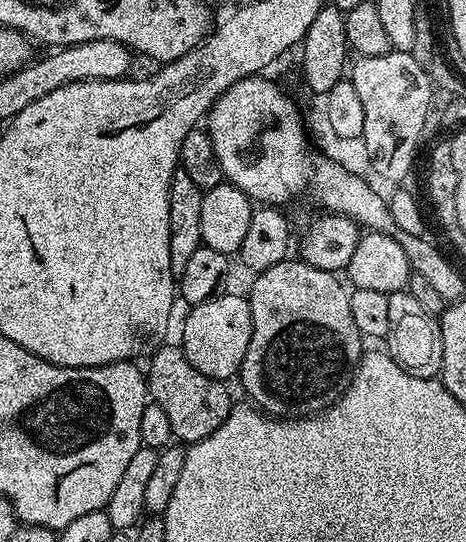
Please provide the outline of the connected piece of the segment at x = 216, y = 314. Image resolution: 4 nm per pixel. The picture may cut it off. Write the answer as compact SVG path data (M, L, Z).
M218 293L202 303L192 304L188 308L189 316L181 327L179 346L185 352L187 361L212 379L229 381L236 376L243 365L243 357L247 357L247 349L251 345L253 322L251 321L251 305L244 294L224 295Z

